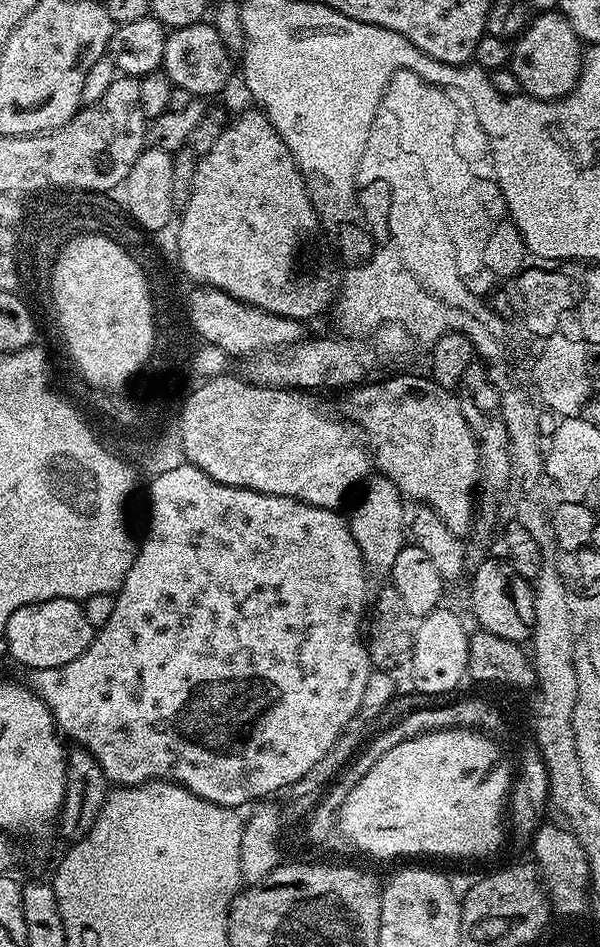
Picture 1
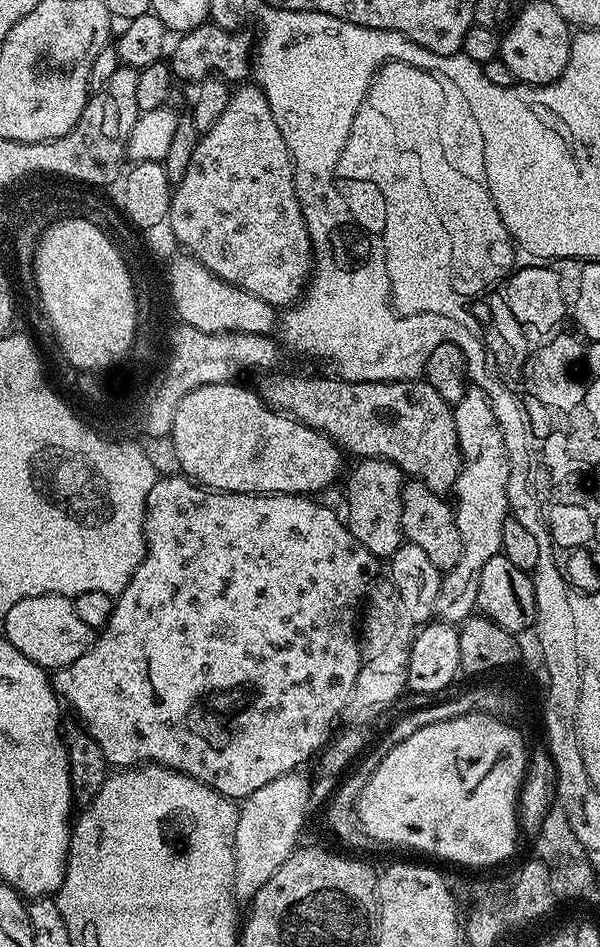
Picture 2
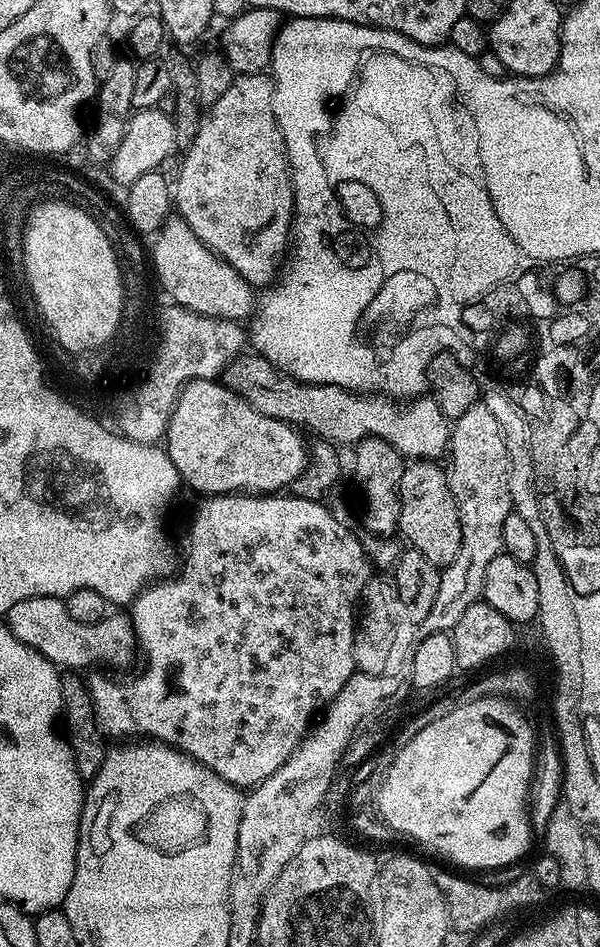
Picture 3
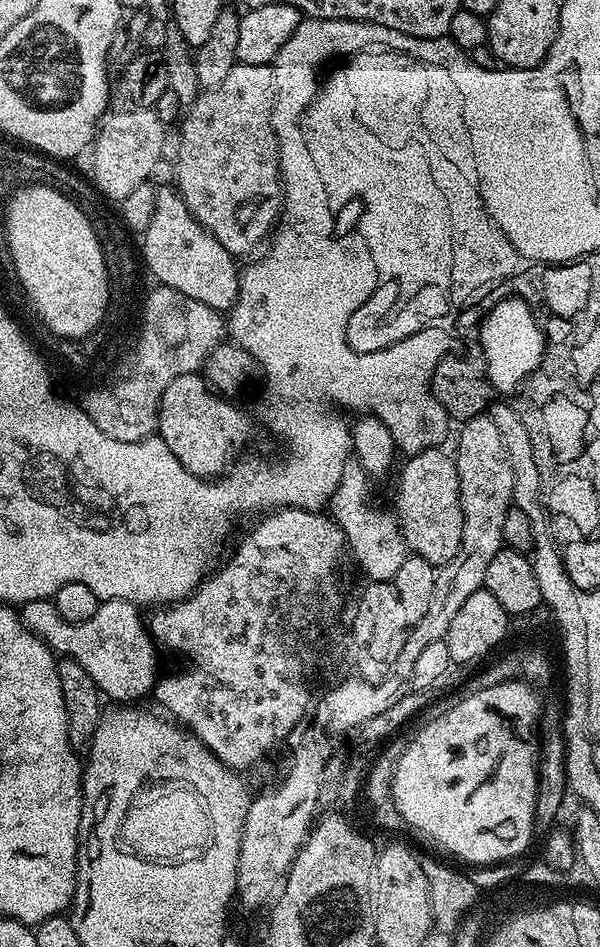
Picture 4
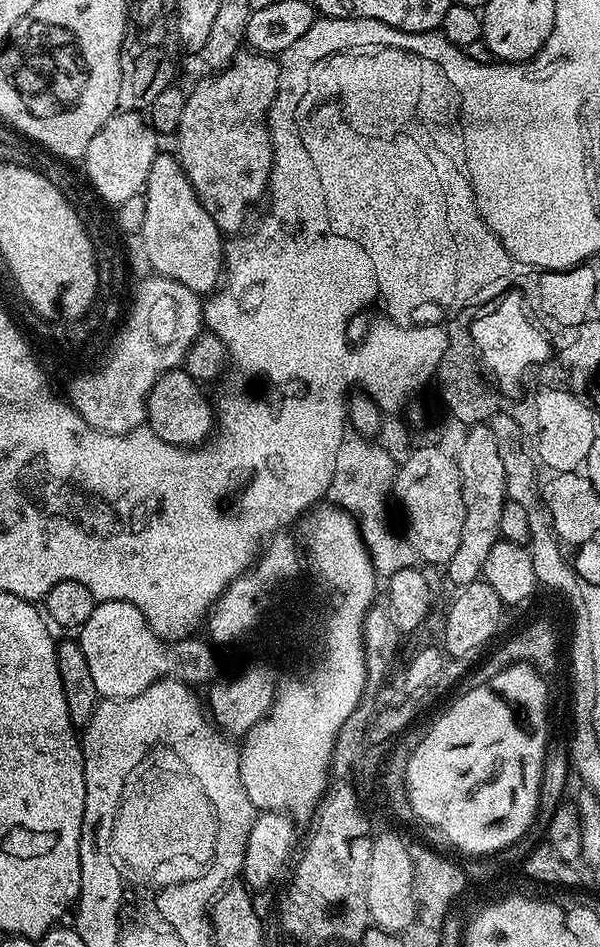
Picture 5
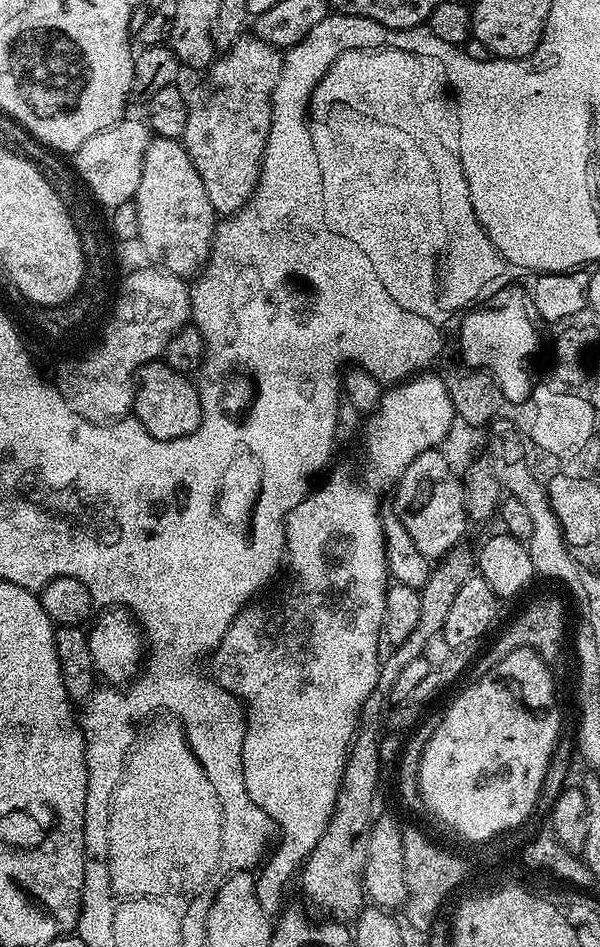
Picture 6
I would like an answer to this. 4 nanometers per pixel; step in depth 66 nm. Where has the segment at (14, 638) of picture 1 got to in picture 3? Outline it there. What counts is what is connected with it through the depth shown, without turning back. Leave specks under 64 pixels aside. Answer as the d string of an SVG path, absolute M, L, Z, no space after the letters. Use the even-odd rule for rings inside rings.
M35 596L22 598L10 606L6 617L8 629L18 638L18 642L26 642L38 654L55 664L61 670L80 670L109 664L112 668L124 668L132 659L137 659L138 645L132 629L131 619L127 615L109 614L102 622L87 624L74 622L70 614L66 614L63 599L58 596Z

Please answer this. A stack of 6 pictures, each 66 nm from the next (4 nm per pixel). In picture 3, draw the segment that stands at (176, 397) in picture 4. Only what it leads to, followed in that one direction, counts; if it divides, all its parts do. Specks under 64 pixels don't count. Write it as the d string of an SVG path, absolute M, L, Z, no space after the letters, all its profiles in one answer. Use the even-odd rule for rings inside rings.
M219 379L191 380L181 390L180 396L176 399L174 410L170 414L166 437L166 451L170 462L174 462L174 466L179 470L181 481L187 487L189 484L194 491L200 492L199 494L276 494L281 490L291 489L296 481L299 480L300 475L304 473L304 469L308 467L310 448L307 443L304 445L304 440L299 435L303 436L293 425L286 423L285 420L275 420L258 410L254 410L254 406L250 406L242 397L234 394Z

